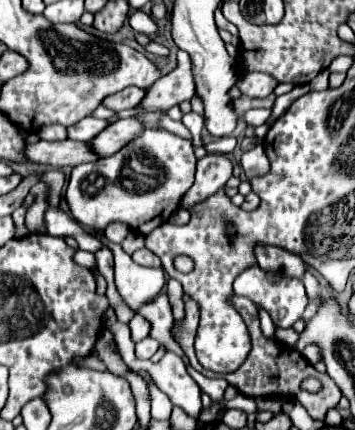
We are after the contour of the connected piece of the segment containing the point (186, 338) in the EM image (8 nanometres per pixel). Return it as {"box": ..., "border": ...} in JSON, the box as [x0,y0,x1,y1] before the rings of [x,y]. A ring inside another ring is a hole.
{"box":[172,299,216,377],"border":[[[188,299],[188,301],[184,303],[184,313],[186,313],[186,317],[184,317],[182,321],[176,321],[176,323],[174,323],[172,335],[174,335],[174,339],[180,343],[180,347],[182,347],[184,353],[186,353],[186,357],[190,359],[190,365],[192,365],[196,371],[200,371],[200,373],[206,375],[206,377],[216,377],[216,373],[212,373],[212,371],[208,371],[208,369],[202,369],[202,365],[198,363],[198,359],[196,359],[196,355],[194,355],[194,335],[196,335],[196,327],[198,327],[198,319],[200,319],[198,305],[196,305],[192,299]]]}

